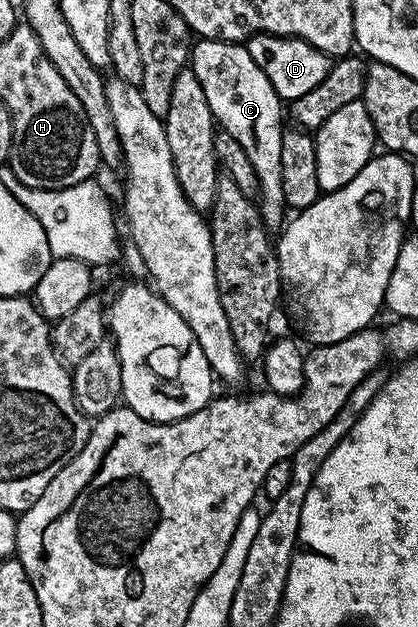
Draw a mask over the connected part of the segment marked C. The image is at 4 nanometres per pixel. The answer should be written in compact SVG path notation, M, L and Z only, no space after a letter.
M198 40L192 46L192 69L196 80L208 96L208 108L212 108L214 121L221 129L236 136L236 141L248 152L252 168L256 168L258 194L262 220L267 227L281 227L284 222L282 210L287 209L284 190L281 188L280 148L284 131L282 124L283 99L272 88L268 76L260 72L256 60L252 60L245 45L236 42Z

